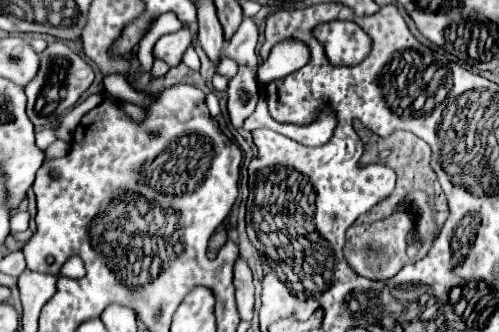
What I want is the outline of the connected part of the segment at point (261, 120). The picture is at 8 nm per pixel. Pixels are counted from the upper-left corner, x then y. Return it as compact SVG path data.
M264 95L260 97L256 111L244 121L244 129L246 129L246 131L254 131L254 129L260 129L260 127L268 127L268 129L280 133L280 123L270 117L270 113L268 113L268 103Z

